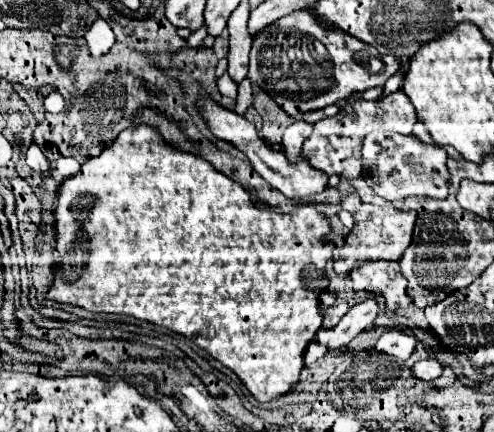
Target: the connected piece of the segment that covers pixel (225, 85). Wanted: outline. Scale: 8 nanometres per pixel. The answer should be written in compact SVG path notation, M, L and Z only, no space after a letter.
M224 74L220 80L218 80L218 90L224 98L230 98L230 100L236 100L236 90L238 86L228 78L228 74Z

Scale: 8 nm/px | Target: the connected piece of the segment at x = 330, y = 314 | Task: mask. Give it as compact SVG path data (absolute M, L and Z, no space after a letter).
M343 301L342 304L338 304L338 306L324 308L324 322L322 322L322 328L334 328L348 308L350 308L350 306L347 301Z

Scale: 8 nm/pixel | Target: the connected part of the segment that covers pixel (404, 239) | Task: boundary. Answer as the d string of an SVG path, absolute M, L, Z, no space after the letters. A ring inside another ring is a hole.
M362 204L360 210L352 212L352 216L354 216L354 228L348 232L340 256L354 258L358 266L364 262L374 262L374 260L400 260L404 250L412 242L416 212L404 212L392 206L380 208L372 204Z

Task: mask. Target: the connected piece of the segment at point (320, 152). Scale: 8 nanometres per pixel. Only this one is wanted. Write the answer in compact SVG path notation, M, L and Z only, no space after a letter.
M394 92L386 96L382 102L366 102L358 100L352 104L346 104L336 116L318 120L314 124L314 130L310 138L304 142L302 158L316 166L318 170L326 174L346 176L346 178L358 178L362 172L362 140L368 130L372 130L374 122L394 122L394 130L398 134L412 134L412 126L416 124L416 112L412 110L412 104L402 92Z

